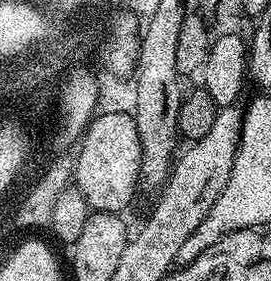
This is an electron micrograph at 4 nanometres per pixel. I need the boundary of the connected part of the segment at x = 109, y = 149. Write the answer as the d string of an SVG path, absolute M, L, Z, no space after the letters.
M118 110L99 115L99 118L89 119L80 138L82 147L78 150L78 163L76 160L72 166L73 181L91 211L122 214L133 200L134 190L139 189L140 136L129 113Z

